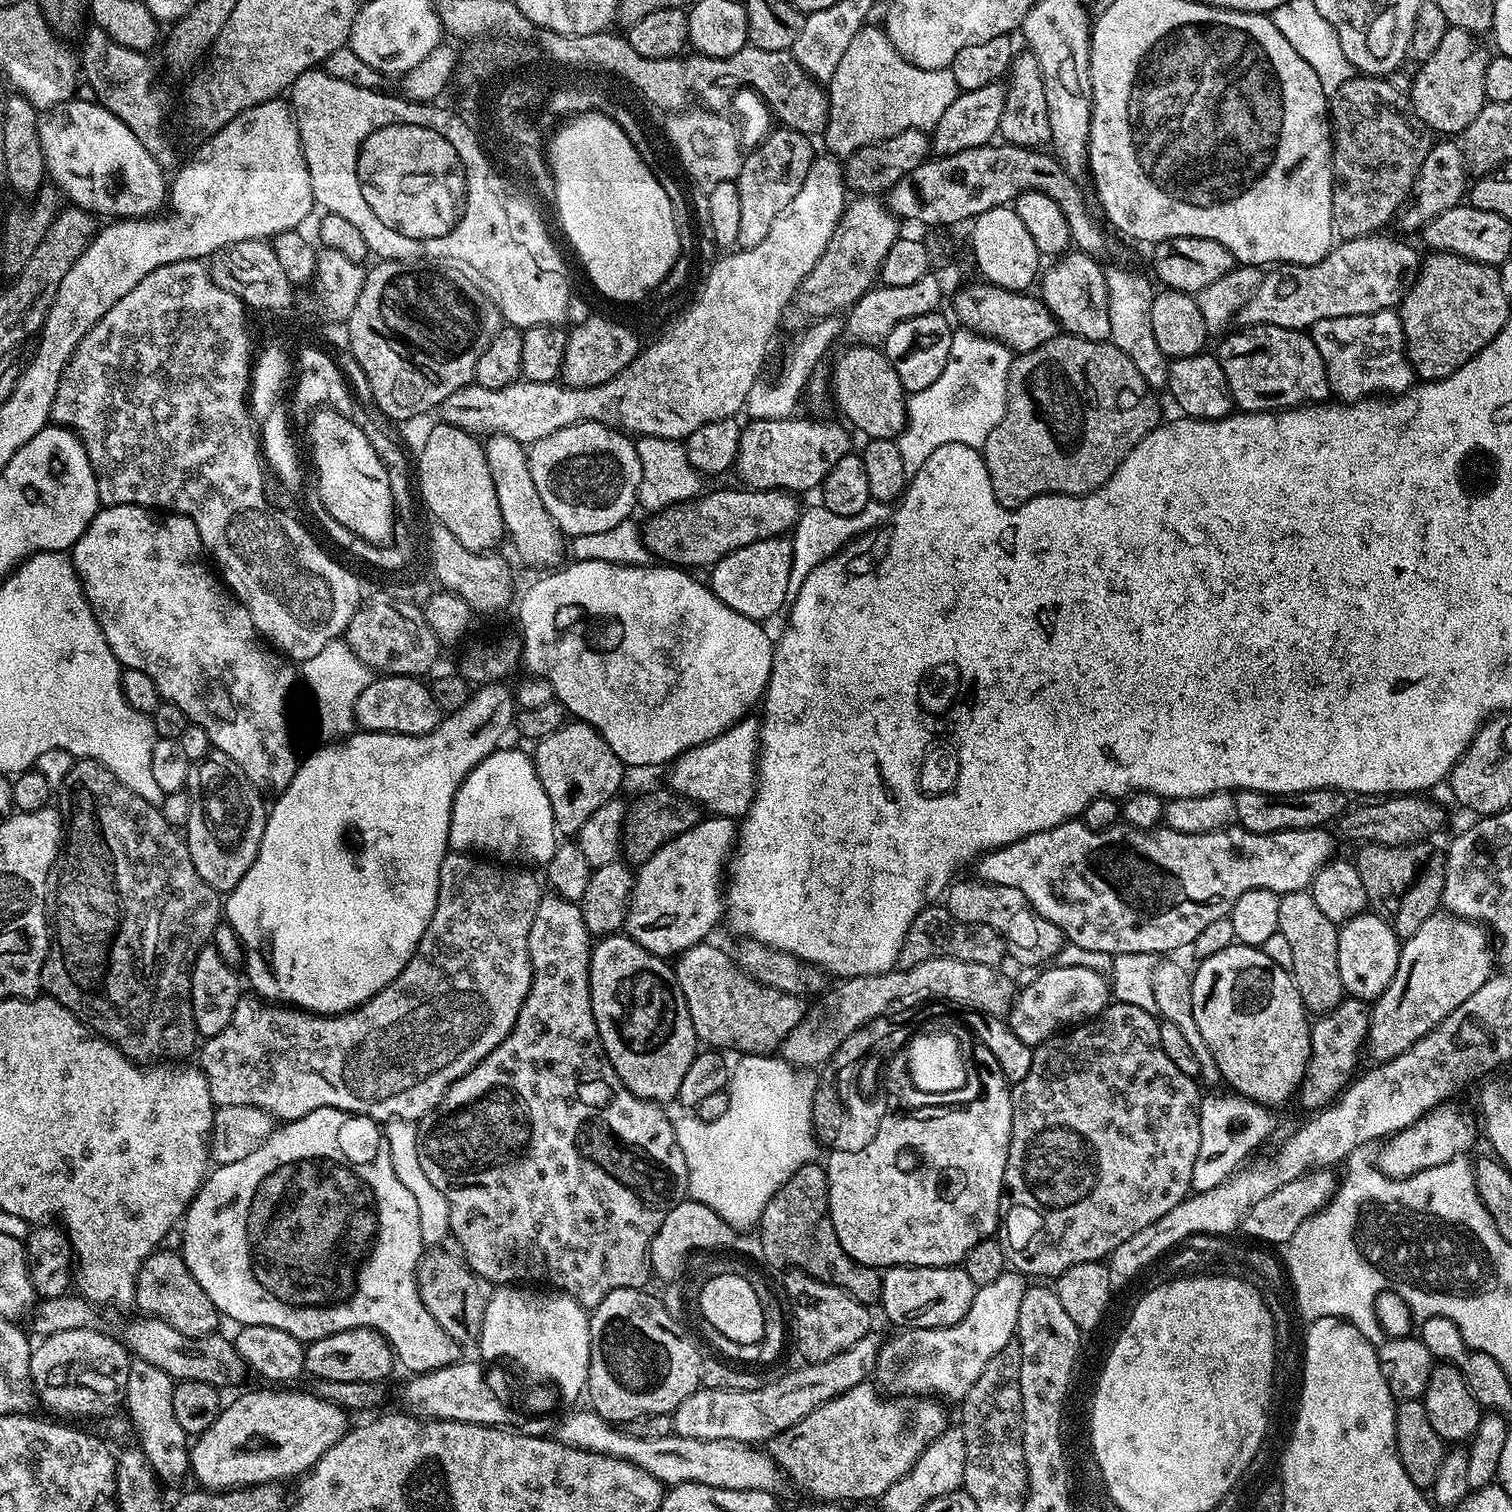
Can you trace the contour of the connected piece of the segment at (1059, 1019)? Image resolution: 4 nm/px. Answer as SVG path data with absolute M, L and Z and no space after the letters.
M1059 964L1037 971L1040 973L1025 988L1021 987L1012 1001L1006 1019L1022 1042L1033 1046L1041 1044L1061 1030L1095 1020L1110 1003L1110 980L1105 973L1103 976L1098 969L1084 964Z

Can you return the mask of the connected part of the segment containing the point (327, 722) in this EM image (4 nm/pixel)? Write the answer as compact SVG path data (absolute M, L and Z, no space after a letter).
M343 639L330 641L314 658L303 661L302 680L308 683L312 696L316 699L316 716L320 719L321 741L335 742L352 735L357 727L354 706L358 702L358 694L370 682L370 669L350 650L350 646Z

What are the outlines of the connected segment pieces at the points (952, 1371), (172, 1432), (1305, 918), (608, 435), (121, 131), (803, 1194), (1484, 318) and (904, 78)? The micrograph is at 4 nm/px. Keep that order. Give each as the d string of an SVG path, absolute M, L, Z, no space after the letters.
M1005 1270L998 1279L990 1282L990 1286L977 1288L970 1310L956 1324L938 1328L912 1326L907 1330L897 1331L895 1333L897 1336L889 1344L887 1341L881 1347L880 1355L876 1357L875 1383L889 1397L922 1396L943 1398L945 1401L963 1401L970 1386L974 1386L974 1382L978 1382L978 1374L982 1374L982 1370L986 1370L986 1362L990 1362L990 1358L994 1358L994 1354L998 1354L998 1350L1002 1350L1002 1346L1013 1343L1018 1326L1018 1306L1022 1306L1022 1294L1025 1287L1026 1280L1021 1273L1015 1270Z
M136 1358L128 1365L128 1381L123 1399L123 1403L128 1404L126 1416L131 1429L134 1432L136 1430L136 1436L140 1439L138 1448L144 1452L165 1489L178 1487L184 1475L187 1477L190 1472L190 1438L174 1418L173 1383L172 1377L158 1370L158 1366L150 1366L150 1362Z
M1311 891L1286 892L1278 902L1278 926L1280 932L1286 934L1294 953L1294 966L1290 970L1292 981L1296 984L1298 994L1302 998L1305 1009L1312 1014L1332 1012L1345 999L1346 993L1342 986L1342 974L1338 974L1338 926L1322 914L1322 909L1314 903Z
M584 420L581 424L571 424L534 441L527 453L530 478L534 478L534 490L538 490L542 506L546 506L561 533L572 538L598 534L599 531L618 526L632 516L632 504L634 508L640 490L640 463L635 443L623 431L593 420Z
M73 98L47 109L40 116L38 122L38 138L42 142L44 151L44 167L51 183L65 197L69 196L71 203L77 208L83 208L86 212L91 212L97 217L104 218L143 218L161 211L165 207L170 196L170 184L166 179L165 169L138 142L134 130L126 126L108 108L99 102L91 99L80 100Z
M820 1162L803 1164L766 1202L766 1210L758 1225L760 1232L760 1248L764 1256L779 1270L795 1270L805 1272L830 1286L838 1286L844 1292L849 1292L854 1299L869 1306L879 1305L884 1295L884 1277L881 1269L868 1268L857 1260L852 1260L846 1250L842 1250L842 1242L838 1242L838 1234L834 1230L834 1222L828 1209L828 1173L825 1165Z
M1433 251L1428 255L1432 256L1423 257L1420 275L1398 305L1404 341L1408 347L1408 360L1412 363L1413 373L1424 382L1445 380L1454 374L1454 370L1479 354L1510 319L1510 297L1502 290L1500 273L1493 265L1479 264L1453 252Z
M872 22L854 34L834 78L827 81L826 91L828 125L822 139L828 147L825 149L837 158L847 158L854 150L902 134L902 130L935 128L950 102L961 93L951 68L926 70L914 66L901 52L890 50L888 33Z

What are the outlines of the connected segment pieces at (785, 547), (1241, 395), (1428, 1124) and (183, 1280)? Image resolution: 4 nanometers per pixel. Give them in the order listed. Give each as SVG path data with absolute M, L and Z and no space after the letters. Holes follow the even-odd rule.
M787 535L775 536L742 546L716 564L711 565L712 580L710 587L713 594L730 610L742 614L751 620L768 622L768 619L785 607L789 599L788 583L792 565L792 542ZM785 600L785 604L784 604Z
M1253 324L1236 331L1240 332L1223 337L1225 340L1220 344L1218 359L1237 409L1279 412L1329 399L1326 366L1307 331L1273 324Z
M1445 1102L1439 1104L1439 1106L1437 1106L1436 1108L1432 1108L1430 1109L1430 1111L1425 1112L1424 1116L1418 1122L1414 1122L1406 1130L1402 1130L1401 1132L1396 1133L1395 1136L1387 1137L1385 1144L1388 1145L1386 1145L1385 1148L1382 1149L1380 1152L1380 1160L1378 1159L1378 1167L1382 1174L1386 1174L1390 1178L1394 1178L1395 1180L1404 1180L1406 1177L1413 1176L1414 1174L1421 1172L1422 1170L1426 1170L1427 1168L1437 1168L1438 1166L1445 1164L1446 1162L1450 1162L1456 1156L1465 1155L1465 1153L1469 1151L1467 1148L1470 1147L1471 1144L1475 1142L1476 1136L1478 1140L1478 1128L1477 1125L1476 1128L1474 1125L1472 1125L1471 1118L1468 1117L1466 1113L1460 1112L1460 1108L1458 1105L1456 1105L1456 1102Z
M164 1251L151 1252L146 1262L142 1262L136 1276L135 1307L140 1307L145 1317L166 1322L174 1330L178 1330L178 1334L189 1336L191 1340L196 1340L199 1336L213 1335L219 1329L216 1327L222 1323L222 1317L214 1302L206 1298L206 1290L202 1290L194 1274L190 1274L183 1255L179 1251Z

